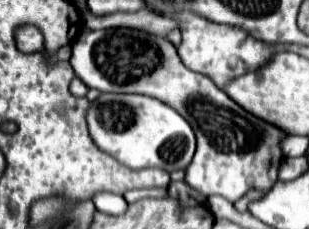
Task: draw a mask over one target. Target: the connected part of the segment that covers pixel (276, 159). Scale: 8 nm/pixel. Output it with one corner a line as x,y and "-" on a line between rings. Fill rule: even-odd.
111,28
97,32
83,30
73,40
73,56
69,62
75,76
81,78
87,88
145,94
177,110
197,136
197,152
185,170
185,182
205,198
219,194
229,202
237,202
251,188
269,192
277,182
283,158
279,142
285,138
285,132
245,112
207,76
185,68
167,38
143,32
115,32

